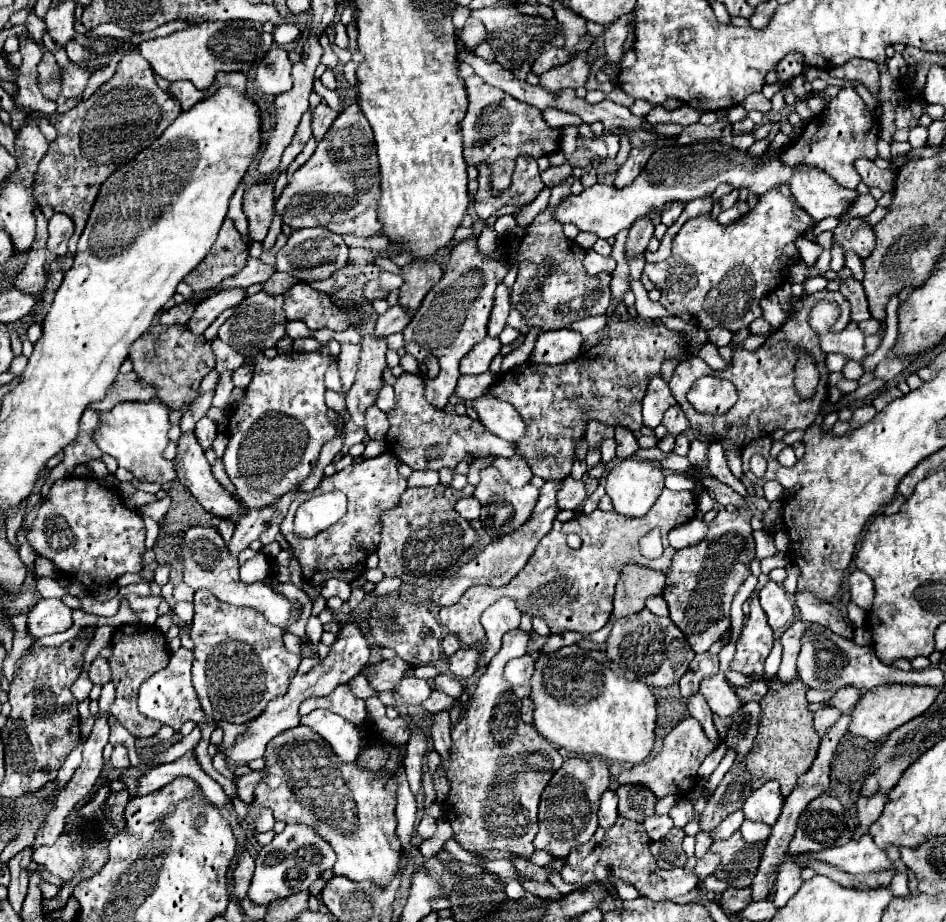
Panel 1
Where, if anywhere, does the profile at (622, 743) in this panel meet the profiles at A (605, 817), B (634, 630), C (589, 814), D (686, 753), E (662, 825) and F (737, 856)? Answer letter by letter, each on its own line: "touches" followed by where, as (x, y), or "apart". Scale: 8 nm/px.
A: apart
B: touches (623, 672)
C: touches (593, 757)
D: touches (639, 762)
E: apart
F: apart

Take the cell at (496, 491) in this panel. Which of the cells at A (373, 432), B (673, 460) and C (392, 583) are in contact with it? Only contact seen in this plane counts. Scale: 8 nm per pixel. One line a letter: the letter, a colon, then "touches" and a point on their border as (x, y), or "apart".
A: apart
B: apart
C: apart

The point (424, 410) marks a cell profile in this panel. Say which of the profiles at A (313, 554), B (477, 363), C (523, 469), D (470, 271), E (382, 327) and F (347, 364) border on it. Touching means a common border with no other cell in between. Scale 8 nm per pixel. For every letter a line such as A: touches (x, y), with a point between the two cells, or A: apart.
A: touches (395, 456)
B: apart
C: touches (506, 458)
D: touches (426, 398)
E: apart
F: apart

